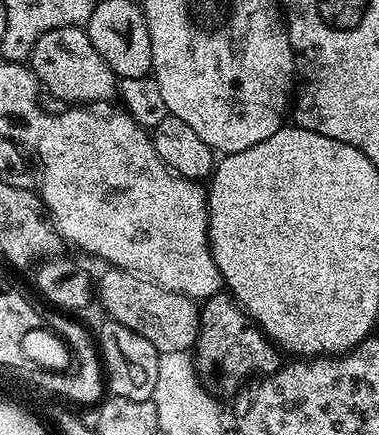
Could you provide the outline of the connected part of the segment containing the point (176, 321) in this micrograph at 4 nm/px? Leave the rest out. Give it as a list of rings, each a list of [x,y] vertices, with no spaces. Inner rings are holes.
[[[113,267],[105,270],[107,273],[96,281],[96,301],[102,304],[105,316],[111,321],[120,323],[136,335],[144,335],[152,347],[156,347],[159,354],[171,353],[172,351],[190,351],[198,341],[200,331],[200,305],[193,297],[185,297],[176,291],[168,291],[160,287],[155,281],[148,281],[145,277],[139,277],[136,273],[129,273],[127,269],[115,269]]]

